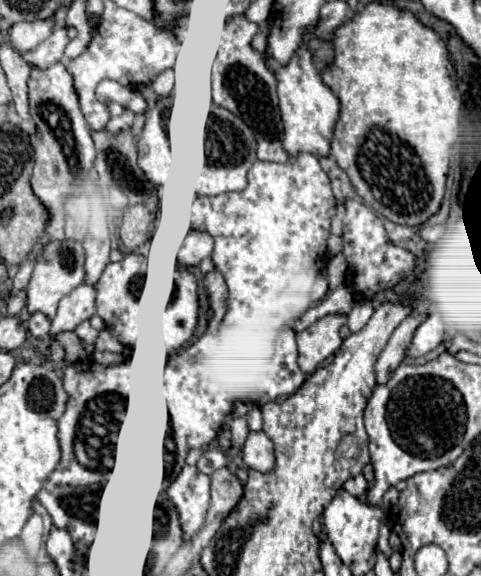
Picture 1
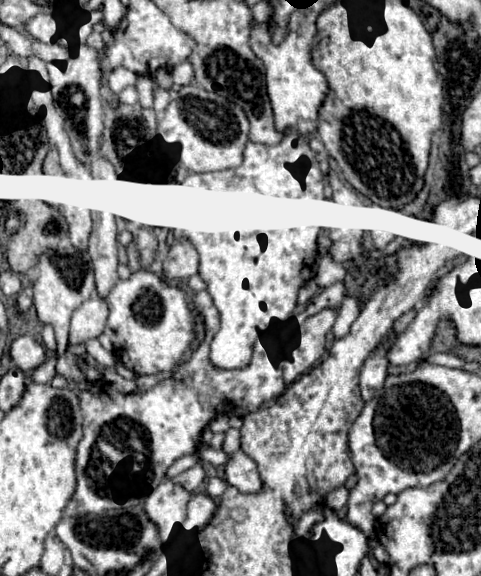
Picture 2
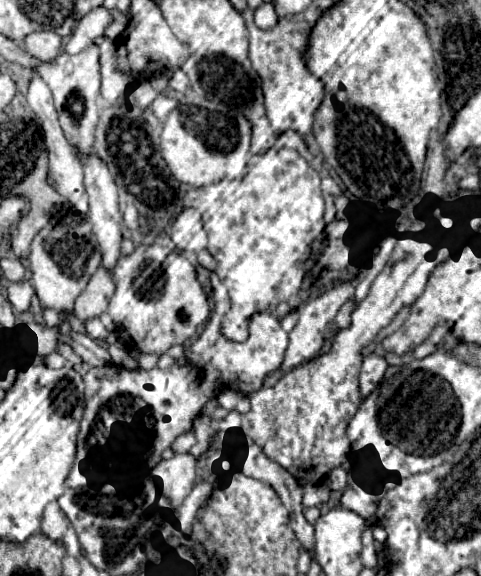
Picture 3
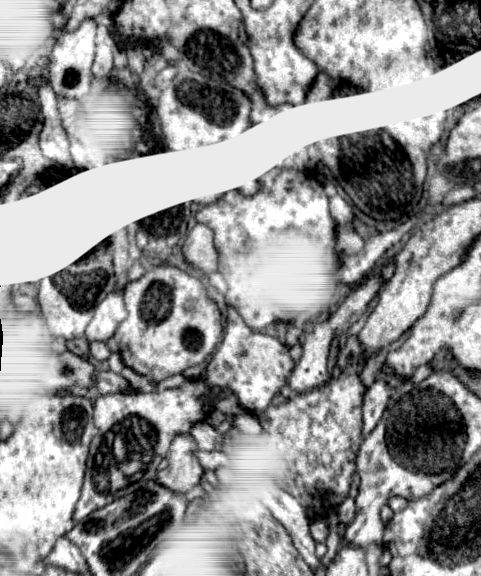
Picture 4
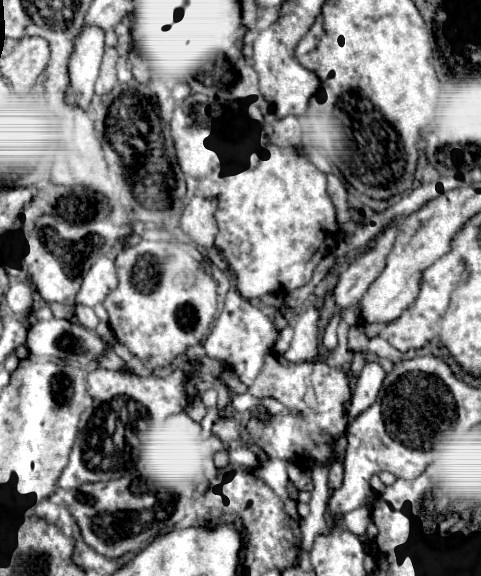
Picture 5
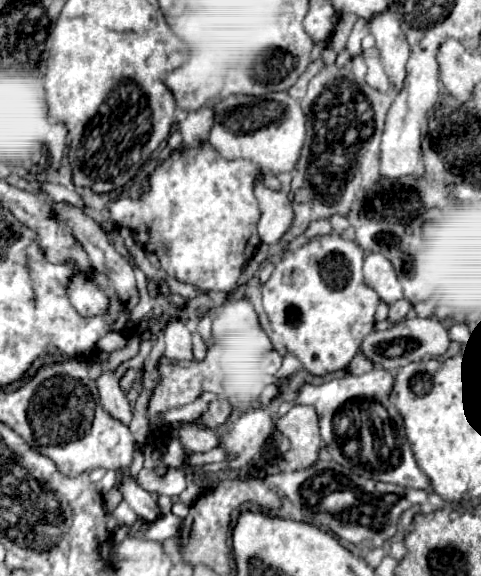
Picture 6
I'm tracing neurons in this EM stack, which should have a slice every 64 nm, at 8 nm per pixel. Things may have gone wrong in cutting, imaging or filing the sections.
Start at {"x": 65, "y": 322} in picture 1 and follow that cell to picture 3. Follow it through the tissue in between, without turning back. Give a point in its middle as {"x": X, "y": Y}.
{"x": 95, "y": 300}

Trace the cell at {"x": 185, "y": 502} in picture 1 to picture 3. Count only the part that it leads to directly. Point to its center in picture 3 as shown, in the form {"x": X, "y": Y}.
{"x": 173, "y": 478}

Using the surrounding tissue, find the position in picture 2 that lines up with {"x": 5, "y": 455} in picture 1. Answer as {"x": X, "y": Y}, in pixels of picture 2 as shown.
{"x": 23, "y": 486}

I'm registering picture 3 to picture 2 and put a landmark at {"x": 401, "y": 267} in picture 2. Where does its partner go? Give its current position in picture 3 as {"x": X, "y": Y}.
{"x": 402, "y": 258}

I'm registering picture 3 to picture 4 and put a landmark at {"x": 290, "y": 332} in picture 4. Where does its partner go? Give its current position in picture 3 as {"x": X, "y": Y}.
{"x": 283, "y": 308}

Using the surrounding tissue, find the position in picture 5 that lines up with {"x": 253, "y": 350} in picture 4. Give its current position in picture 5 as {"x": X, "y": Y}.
{"x": 246, "y": 326}

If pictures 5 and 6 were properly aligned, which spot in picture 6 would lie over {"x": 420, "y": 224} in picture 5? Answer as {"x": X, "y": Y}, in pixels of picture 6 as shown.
{"x": 60, "y": 224}

